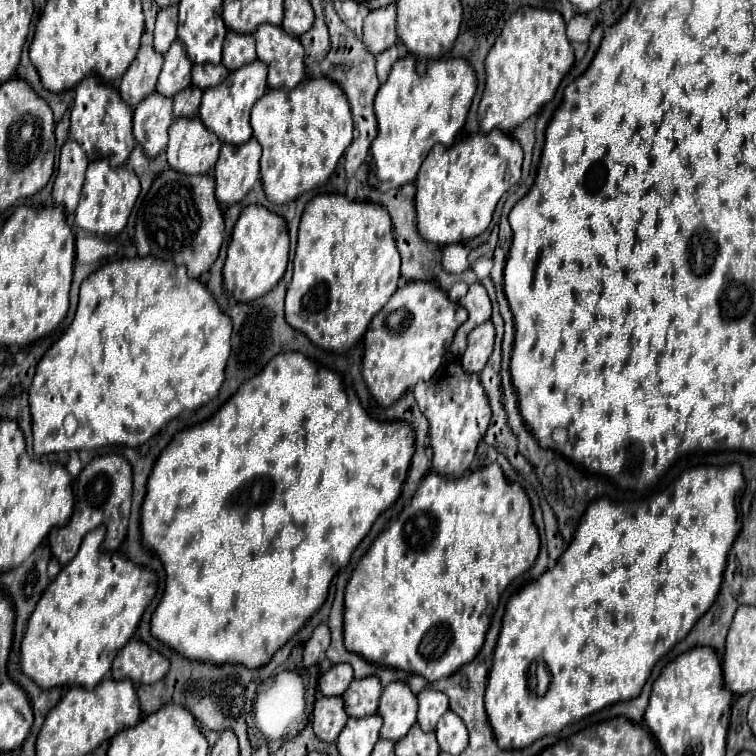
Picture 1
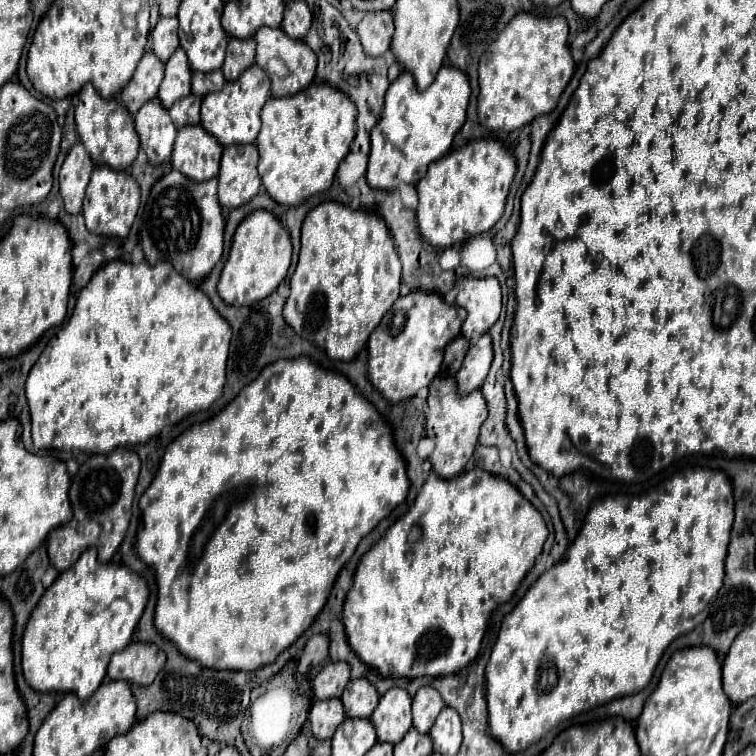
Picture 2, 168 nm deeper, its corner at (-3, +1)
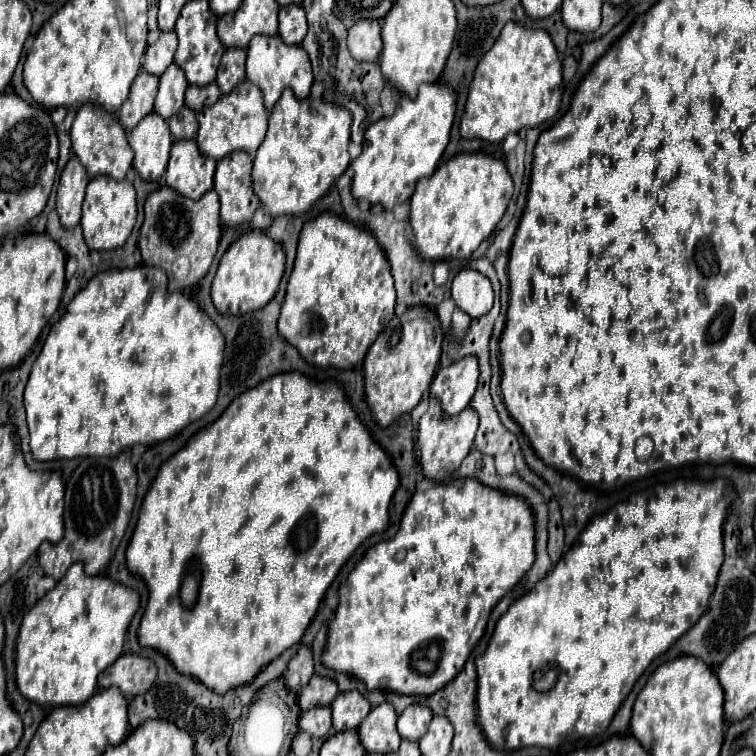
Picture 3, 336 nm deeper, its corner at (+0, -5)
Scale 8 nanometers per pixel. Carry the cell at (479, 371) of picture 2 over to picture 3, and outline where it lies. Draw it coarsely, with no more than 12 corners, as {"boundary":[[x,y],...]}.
{"boundary":[[466,355],[436,373],[430,395],[446,415],[472,401],[480,367]]}

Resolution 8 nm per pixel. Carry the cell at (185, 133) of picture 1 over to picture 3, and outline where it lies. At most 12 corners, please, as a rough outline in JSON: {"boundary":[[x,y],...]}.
{"boundary":[[194,139],[174,141],[168,187],[198,199],[214,185],[216,159]]}

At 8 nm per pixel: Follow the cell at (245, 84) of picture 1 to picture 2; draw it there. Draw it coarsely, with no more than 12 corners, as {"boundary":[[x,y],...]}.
{"boundary":[[251,65],[201,103],[203,129],[223,147],[255,143],[269,99]]}

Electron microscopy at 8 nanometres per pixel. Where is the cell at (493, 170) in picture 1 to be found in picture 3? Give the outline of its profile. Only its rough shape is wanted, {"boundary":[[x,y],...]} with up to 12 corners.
{"boundary":[[460,153],[420,179],[428,261],[470,257],[502,219],[506,163]]}

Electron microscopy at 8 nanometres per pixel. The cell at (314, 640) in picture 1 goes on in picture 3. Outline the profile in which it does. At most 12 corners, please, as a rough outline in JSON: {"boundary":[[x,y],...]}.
{"boundary":[[300,645],[284,673],[286,687],[300,693],[314,675],[314,655]]}

